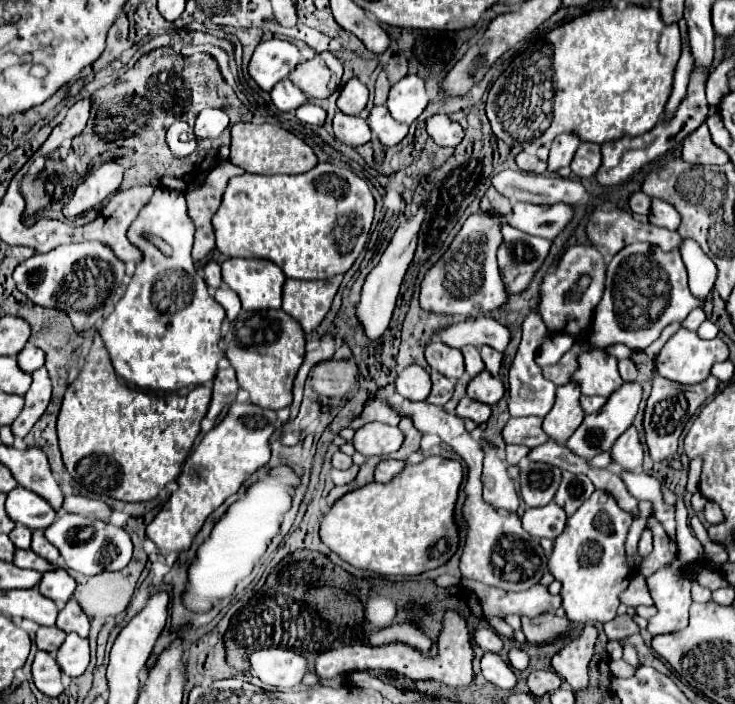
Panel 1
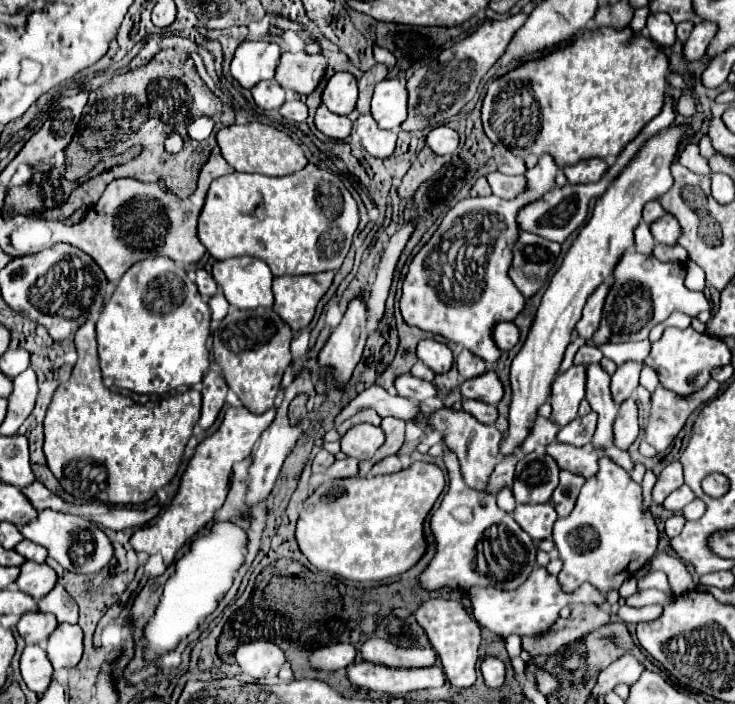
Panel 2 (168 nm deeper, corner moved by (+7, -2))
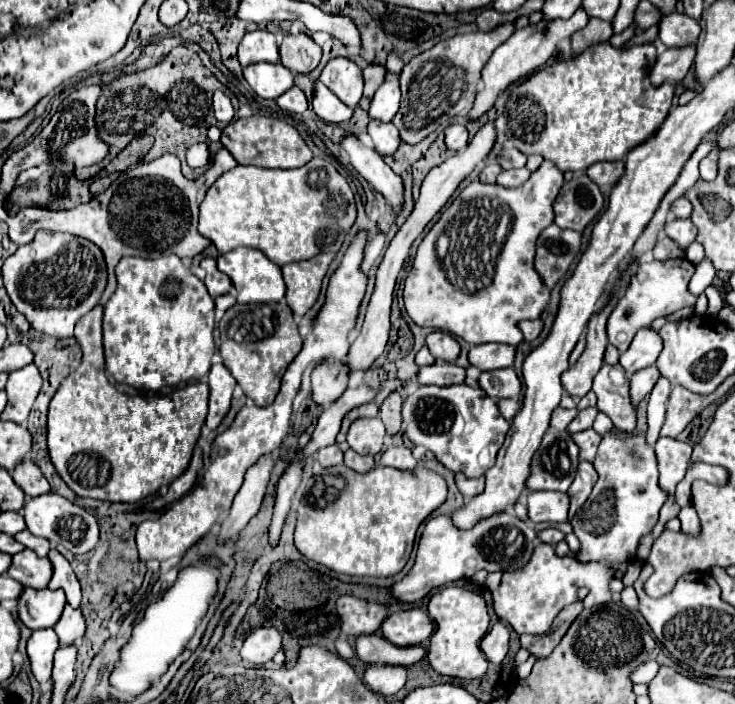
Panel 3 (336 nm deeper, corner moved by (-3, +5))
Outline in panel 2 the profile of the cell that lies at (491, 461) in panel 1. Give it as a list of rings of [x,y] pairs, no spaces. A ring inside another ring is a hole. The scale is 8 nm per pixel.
[[[437,410],[435,414],[427,416],[425,422],[435,428],[435,430],[443,430],[445,432],[445,446],[451,448],[457,456],[459,456],[459,464],[461,464],[461,472],[465,478],[465,484],[485,492],[485,488],[489,486],[489,476],[499,460],[499,440],[501,440],[501,432],[495,426],[485,426],[477,420],[473,420],[471,414],[467,412],[453,412],[453,410]]]

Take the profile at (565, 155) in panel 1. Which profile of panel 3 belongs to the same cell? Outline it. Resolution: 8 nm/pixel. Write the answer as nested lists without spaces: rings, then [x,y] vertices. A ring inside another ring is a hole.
[[[543,161],[541,167],[531,173],[531,177],[527,179],[525,185],[521,187],[501,187],[501,185],[489,185],[489,183],[481,183],[481,181],[473,181],[469,183],[457,199],[453,199],[453,203],[441,213],[439,221],[431,227],[431,231],[423,237],[423,241],[419,243],[419,249],[417,249],[417,255],[413,259],[413,267],[411,271],[407,273],[405,277],[405,285],[403,285],[403,301],[405,301],[405,309],[407,309],[407,315],[421,327],[431,327],[431,329],[441,329],[441,331],[447,331],[447,333],[453,333],[455,337],[461,337],[465,339],[467,343],[471,345],[479,345],[479,343],[507,343],[507,345],[519,345],[523,341],[523,335],[517,327],[519,321],[523,319],[537,319],[545,305],[549,303],[549,297],[551,297],[551,289],[547,285],[543,285],[543,279],[539,279],[539,273],[537,269],[533,267],[535,263],[535,243],[537,243],[537,237],[541,233],[541,229],[545,229],[547,225],[553,223],[553,201],[559,193],[563,185],[563,173],[559,169],[555,169],[555,165],[551,165],[551,161]]]

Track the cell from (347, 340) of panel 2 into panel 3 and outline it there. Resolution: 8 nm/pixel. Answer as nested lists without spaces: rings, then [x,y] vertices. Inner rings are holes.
[[[319,363],[311,373],[311,399],[313,403],[325,407],[341,397],[349,383],[349,369],[345,363]]]

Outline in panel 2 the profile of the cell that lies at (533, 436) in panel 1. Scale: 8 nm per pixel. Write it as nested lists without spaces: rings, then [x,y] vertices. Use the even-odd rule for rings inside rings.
[[[537,418],[537,420],[533,422],[533,432],[529,432],[529,436],[525,438],[525,446],[521,446],[519,450],[521,450],[523,454],[529,454],[529,452],[533,452],[533,450],[539,448],[539,446],[547,446],[549,442],[555,440],[557,432],[559,432],[559,428],[557,428],[551,420],[547,420],[547,418]]]

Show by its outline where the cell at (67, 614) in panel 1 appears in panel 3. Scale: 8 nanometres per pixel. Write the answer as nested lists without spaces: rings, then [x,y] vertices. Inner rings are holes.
[[[51,549],[47,559],[53,565],[53,577],[49,581],[49,587],[63,589],[67,595],[67,603],[77,609],[81,605],[81,587],[79,587],[79,581],[71,569],[71,563],[57,549]]]

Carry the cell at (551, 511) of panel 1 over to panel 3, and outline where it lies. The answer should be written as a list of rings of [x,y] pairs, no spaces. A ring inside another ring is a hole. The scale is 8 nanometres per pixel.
[[[531,491],[527,495],[527,509],[533,523],[567,521],[569,497],[559,491]]]

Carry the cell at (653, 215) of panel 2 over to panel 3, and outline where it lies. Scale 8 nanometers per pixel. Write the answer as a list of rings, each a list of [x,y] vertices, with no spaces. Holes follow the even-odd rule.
[[[679,197],[679,199],[671,205],[671,217],[687,219],[687,217],[691,217],[691,213],[693,213],[693,205],[691,205],[685,197]]]

